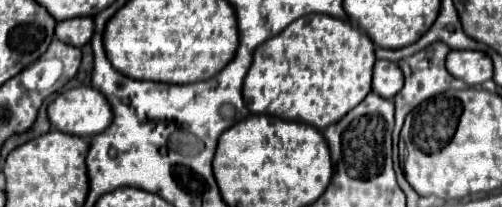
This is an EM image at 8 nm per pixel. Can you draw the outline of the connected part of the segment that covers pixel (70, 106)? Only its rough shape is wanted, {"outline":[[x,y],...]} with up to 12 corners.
{"outline":[[75,87],[47,107],[55,129],[91,139],[113,121],[107,99]]}

